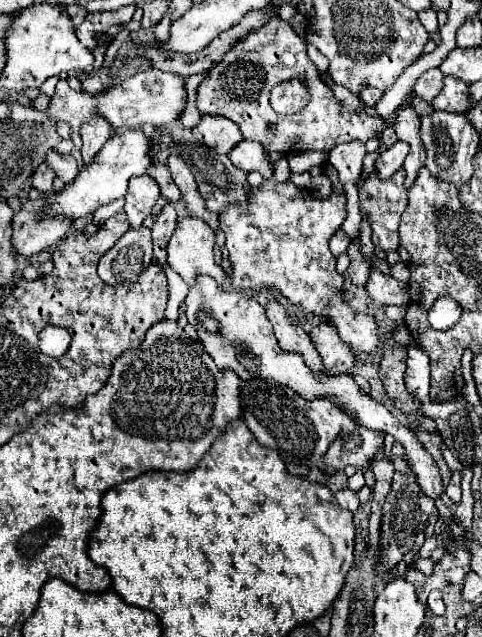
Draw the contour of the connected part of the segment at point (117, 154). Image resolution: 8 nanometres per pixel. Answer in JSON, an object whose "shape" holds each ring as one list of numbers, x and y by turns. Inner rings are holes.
{"shape":[[131,129,123,131,121,135,111,137,103,149,97,153,93,163,83,165,77,179,69,185,65,185,61,191,55,191,49,197,43,197,45,205,41,207,41,213,47,217,67,217,67,219,77,219,85,215,93,215,101,205,107,205,127,193,127,181,135,175,143,175,147,167,153,163,149,157,149,139,143,135,141,129]]}

